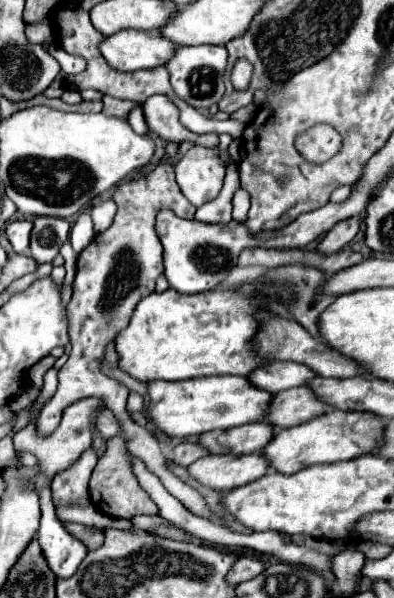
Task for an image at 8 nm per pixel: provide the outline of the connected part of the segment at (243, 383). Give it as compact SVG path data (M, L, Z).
M210 376L182 382L150 382L148 398L150 404L146 406L146 414L154 428L170 438L186 438L264 420L272 394L254 388L248 378L242 376Z

